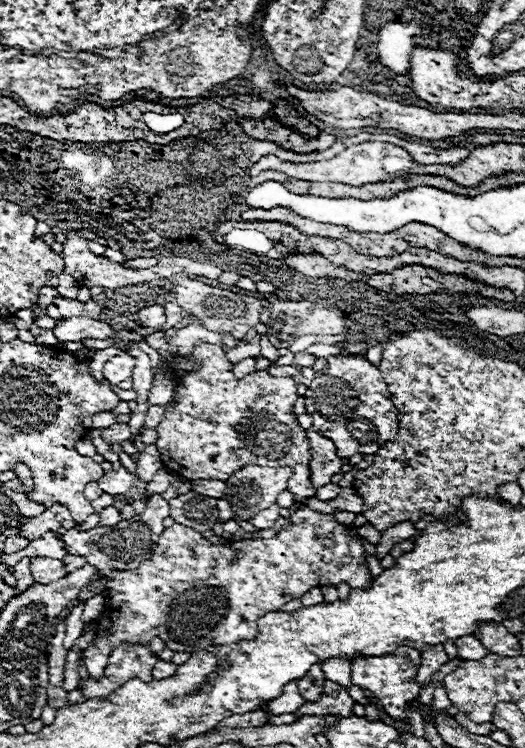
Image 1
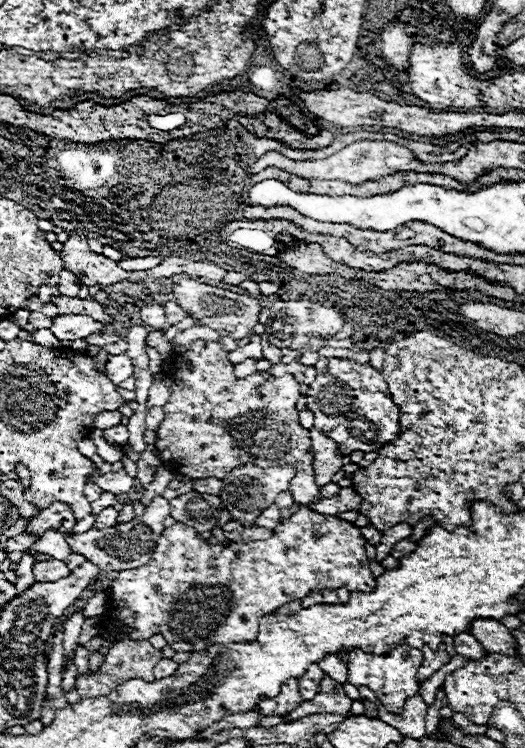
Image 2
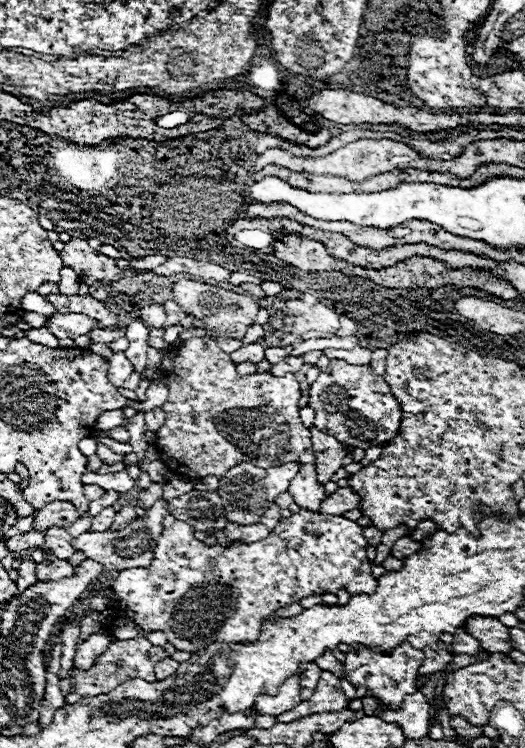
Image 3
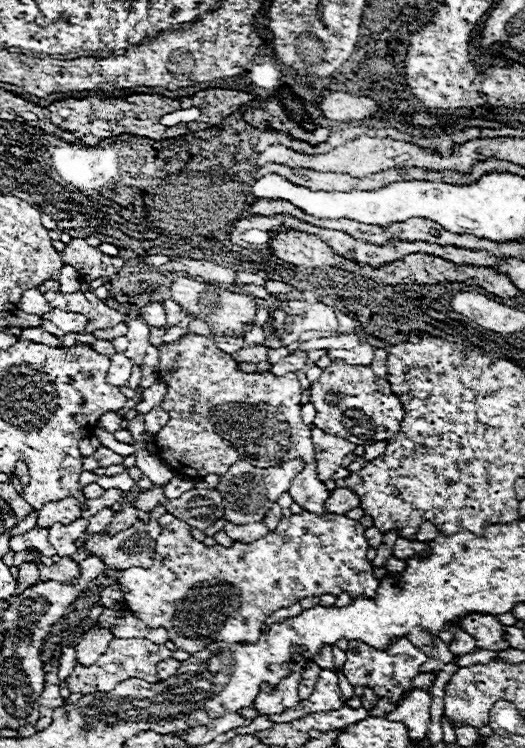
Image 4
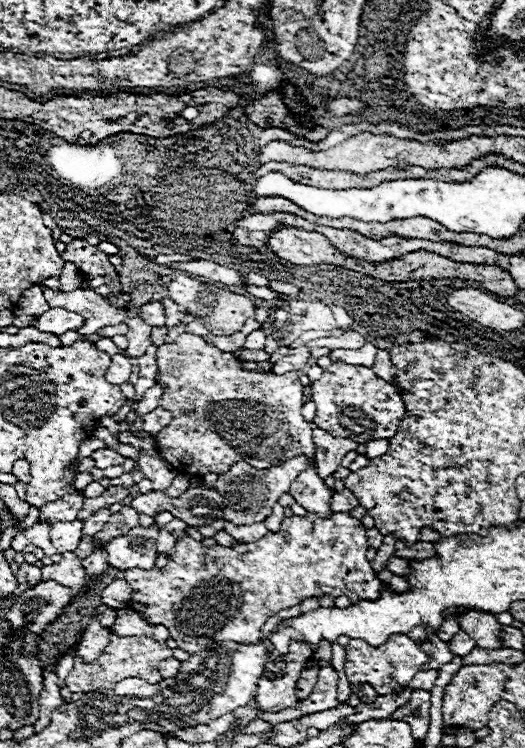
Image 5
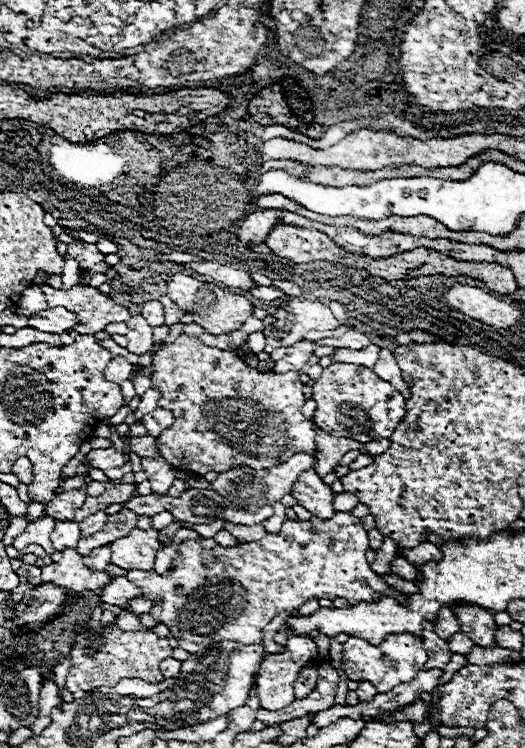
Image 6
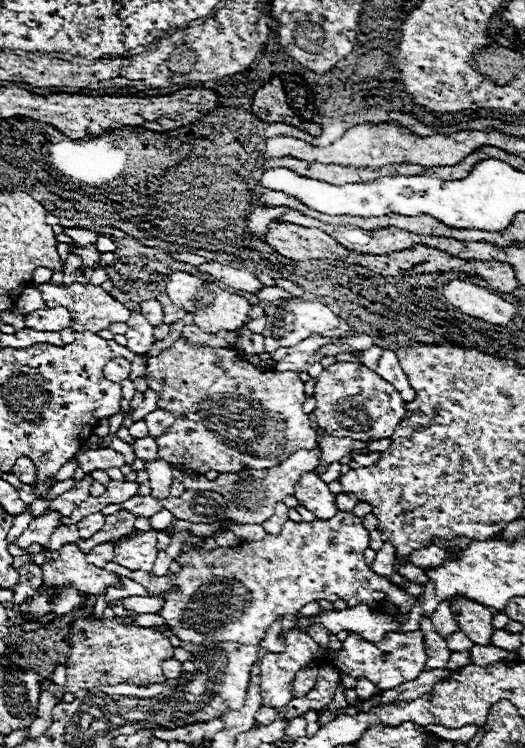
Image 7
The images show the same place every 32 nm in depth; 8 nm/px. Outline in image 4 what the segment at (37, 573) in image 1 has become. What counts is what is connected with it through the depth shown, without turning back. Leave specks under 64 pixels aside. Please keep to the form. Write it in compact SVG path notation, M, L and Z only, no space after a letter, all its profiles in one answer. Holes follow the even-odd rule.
M64 556L60 562L54 562L52 566L40 564L40 580L56 580L56 582L72 582L74 578L80 578L80 564L72 560L72 556Z

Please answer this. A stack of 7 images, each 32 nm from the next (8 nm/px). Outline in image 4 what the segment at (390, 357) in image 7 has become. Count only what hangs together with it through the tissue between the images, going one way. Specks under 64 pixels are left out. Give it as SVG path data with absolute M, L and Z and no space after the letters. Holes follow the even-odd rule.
M382 348L376 350L374 362L372 362L372 370L376 372L376 376L388 378L388 350L382 350Z

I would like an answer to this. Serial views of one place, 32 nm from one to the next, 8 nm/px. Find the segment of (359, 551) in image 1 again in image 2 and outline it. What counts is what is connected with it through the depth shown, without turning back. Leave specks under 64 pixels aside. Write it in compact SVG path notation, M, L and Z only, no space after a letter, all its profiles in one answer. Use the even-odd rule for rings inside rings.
M300 508L296 514L292 514L290 518L282 520L282 524L276 526L274 534L284 534L284 540L278 538L278 536L270 536L270 538L266 538L266 540L248 542L248 544L244 544L244 542L230 542L228 546L220 546L220 544L212 546L212 544L200 540L200 538L198 538L198 532L192 530L190 526L182 524L182 522L176 522L174 526L166 528L166 530L162 532L160 540L156 542L154 558L148 562L148 566L140 566L140 568L134 568L134 570L120 570L118 576L110 582L110 586L108 586L108 590L110 590L110 606L108 606L108 612L106 612L104 622L100 624L100 634L106 638L106 644L104 644L104 648L102 648L98 654L94 654L94 656L90 658L90 670L96 670L98 664L102 664L102 658L104 658L104 654L108 652L108 646L114 644L114 642L118 640L116 634L118 634L118 630L120 630L122 624L132 626L134 632L132 632L130 638L134 638L134 640L138 640L138 638L148 640L150 634L158 634L158 632L160 632L160 634L166 638L166 642L168 642L176 652L198 652L198 650L206 650L210 644L230 644L230 642L252 642L252 640L256 640L256 636L258 636L258 620L260 620L262 616L272 614L274 610L278 610L280 606L284 606L284 604L288 604L288 602L294 602L294 600L300 600L300 598L308 596L312 590L318 590L318 592L322 592L324 588L328 588L328 590L338 590L340 586L346 586L350 592L372 592L372 590L374 590L376 578L374 578L372 572L370 572L370 560L366 558L366 552L364 552L366 540L364 540L364 536L360 534L360 528L358 528L354 522L340 520L338 516L318 514L318 512L310 510L310 508Z

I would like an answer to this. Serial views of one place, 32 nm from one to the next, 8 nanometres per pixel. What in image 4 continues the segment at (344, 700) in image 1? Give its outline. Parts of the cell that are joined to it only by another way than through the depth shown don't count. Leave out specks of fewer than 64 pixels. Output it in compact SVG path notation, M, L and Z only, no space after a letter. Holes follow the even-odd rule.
M324 668L320 672L318 684L308 700L300 700L296 704L296 708L288 708L280 714L266 714L266 718L272 720L274 724L280 724L284 720L296 720L296 716L308 716L308 712L328 712L332 708L340 708L340 704L344 704L344 702L340 700L338 676L336 676L336 672Z

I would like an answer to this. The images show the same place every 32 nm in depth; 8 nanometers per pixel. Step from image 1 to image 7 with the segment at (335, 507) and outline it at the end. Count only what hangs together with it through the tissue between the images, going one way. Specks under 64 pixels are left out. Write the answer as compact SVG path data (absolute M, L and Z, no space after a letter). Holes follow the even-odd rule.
M336 494L336 506L342 512L352 512L356 504L358 504L358 498L354 494Z

